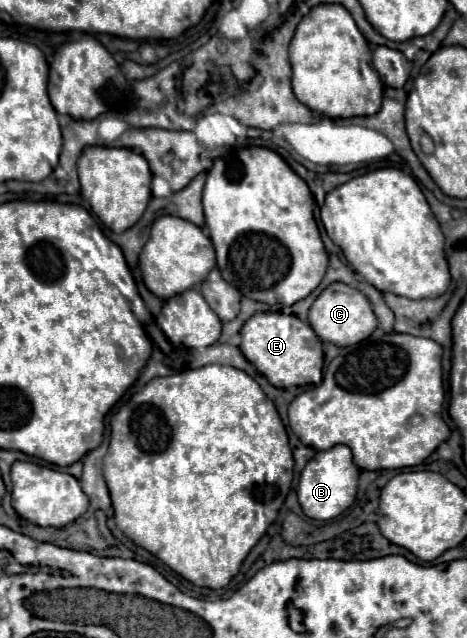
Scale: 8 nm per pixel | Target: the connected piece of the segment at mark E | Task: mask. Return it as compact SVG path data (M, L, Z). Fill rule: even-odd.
M260 312L260 314L254 314L242 326L240 336L242 336L240 350L256 366L256 370L268 378L272 386L288 388L320 384L322 368L324 368L322 342L314 334L308 322L302 322L294 314Z

